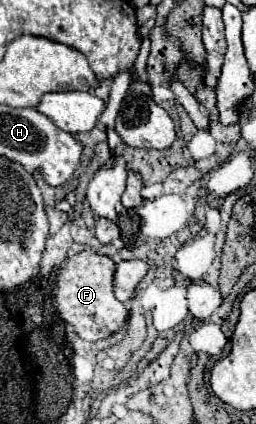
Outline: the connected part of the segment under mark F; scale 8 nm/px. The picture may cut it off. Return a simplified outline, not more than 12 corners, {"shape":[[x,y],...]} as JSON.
{"shape":[[91,250],[67,258],[57,310],[83,340],[119,332],[115,262]]}

